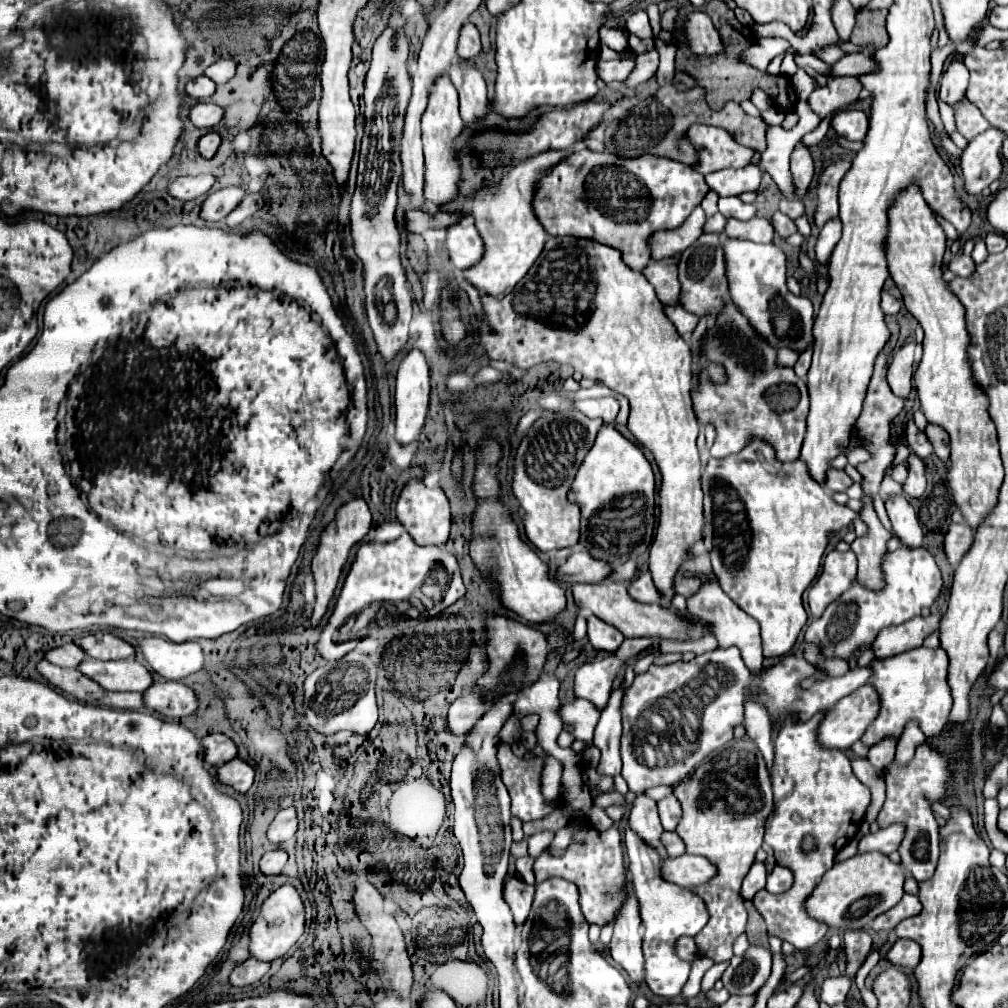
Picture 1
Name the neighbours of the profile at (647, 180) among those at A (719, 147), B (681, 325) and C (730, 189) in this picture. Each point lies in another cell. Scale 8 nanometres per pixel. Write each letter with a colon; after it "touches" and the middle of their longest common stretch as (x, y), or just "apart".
A: touches (698, 171)
B: touches (672, 305)
C: touches (706, 182)

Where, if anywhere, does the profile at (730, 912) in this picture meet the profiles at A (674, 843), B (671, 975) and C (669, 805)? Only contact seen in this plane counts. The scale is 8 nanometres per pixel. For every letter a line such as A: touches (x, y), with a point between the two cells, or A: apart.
A: touches (682, 840)
B: touches (705, 907)
C: touches (681, 809)

